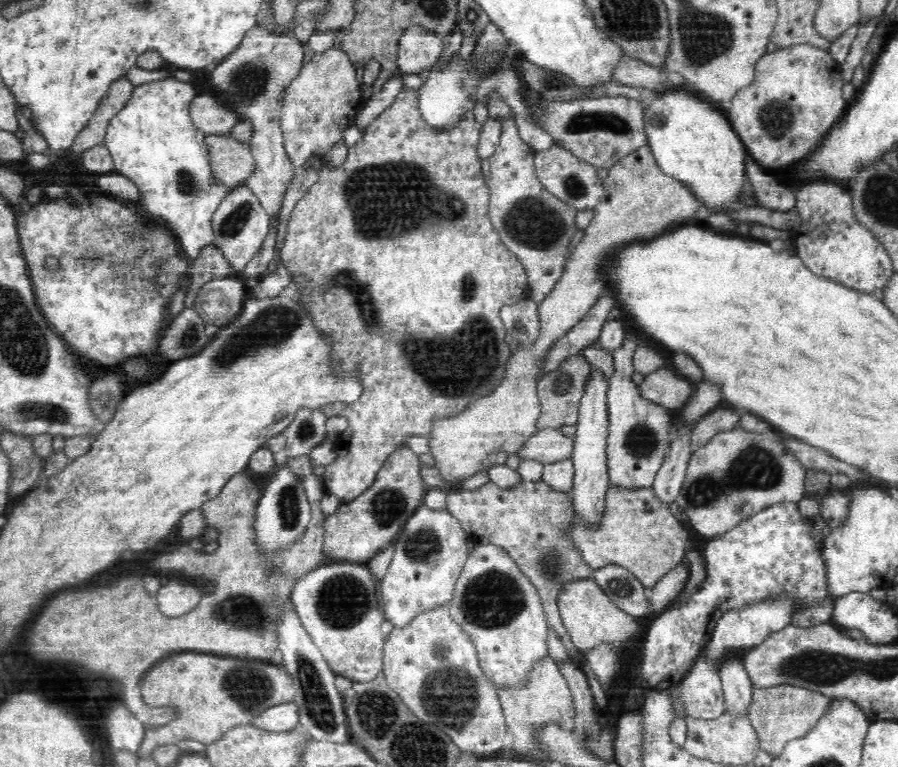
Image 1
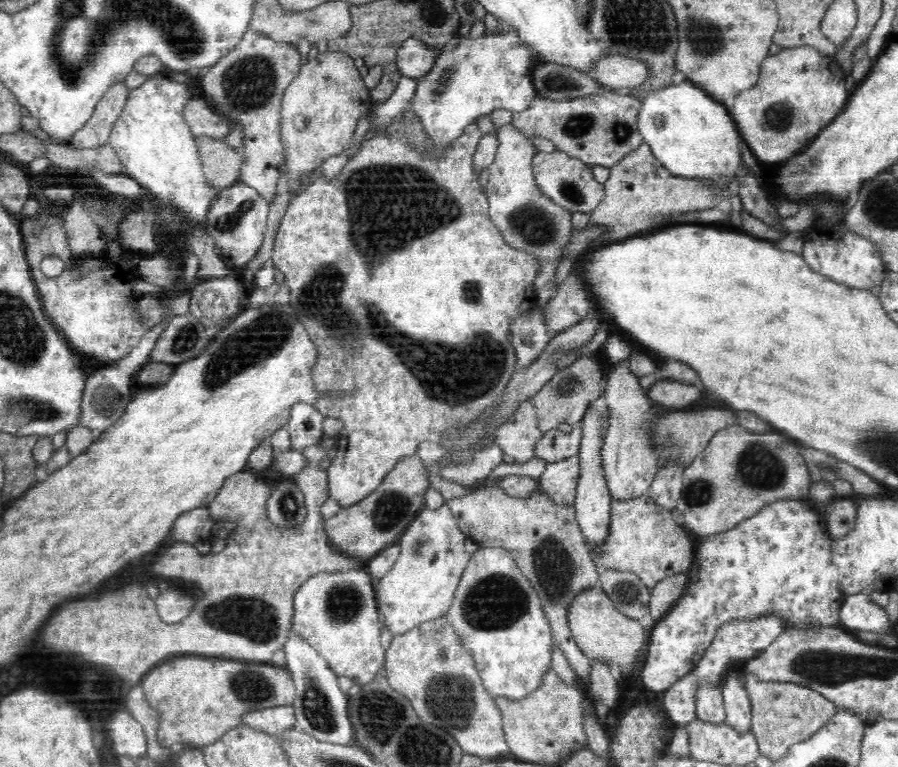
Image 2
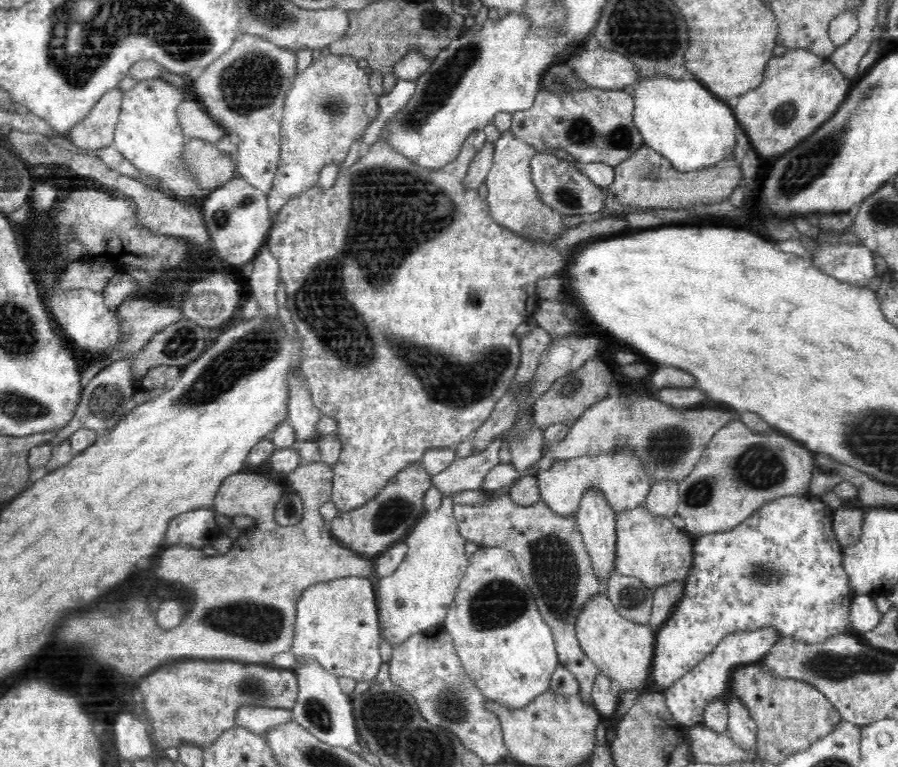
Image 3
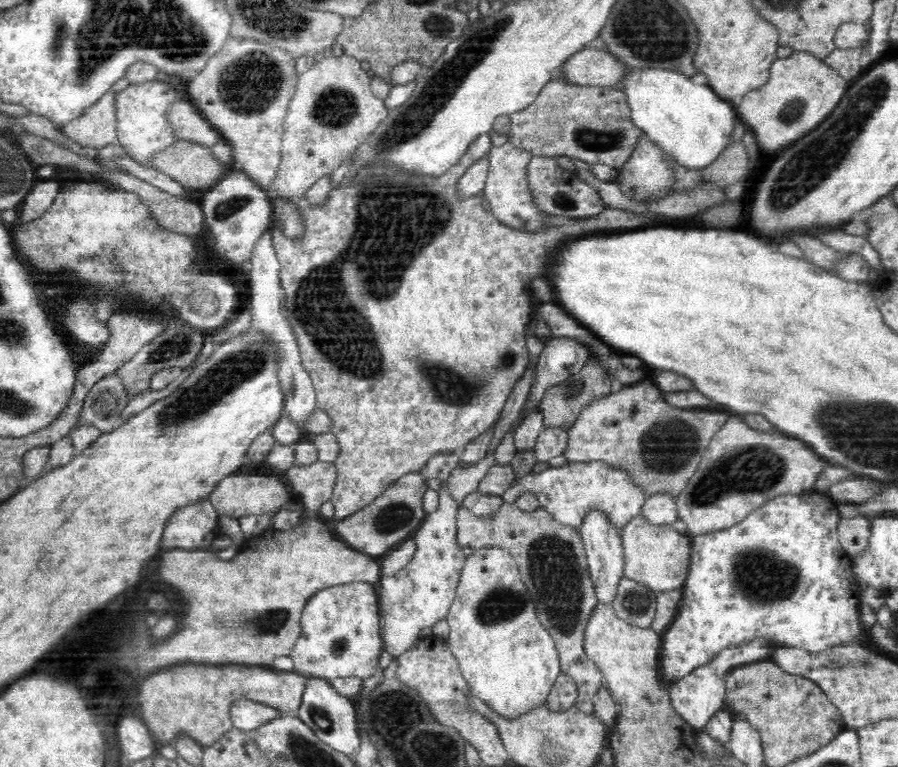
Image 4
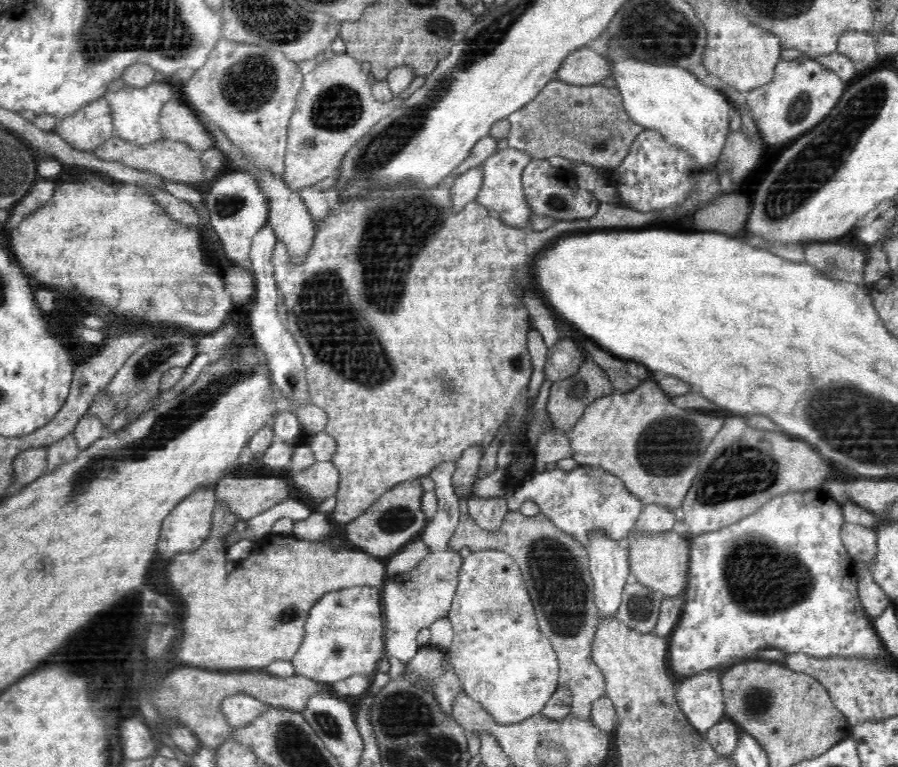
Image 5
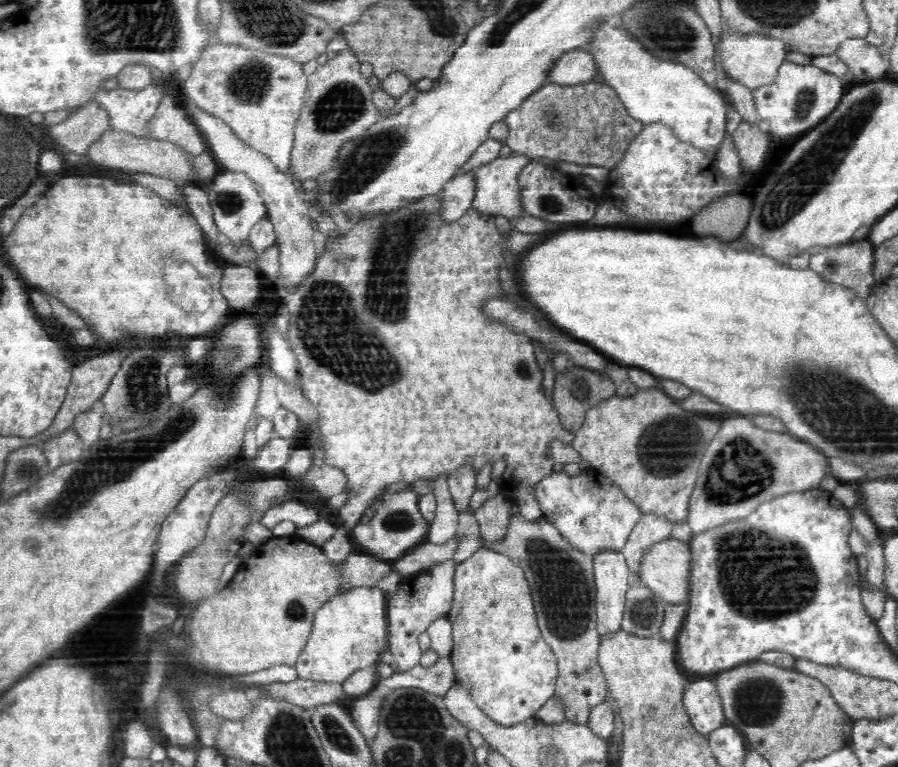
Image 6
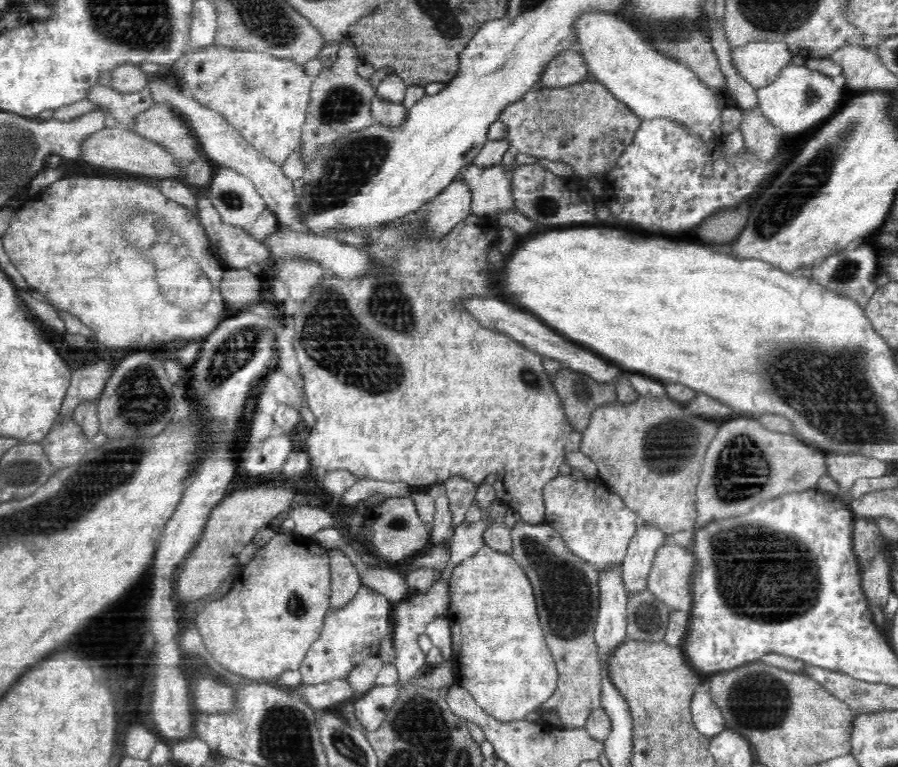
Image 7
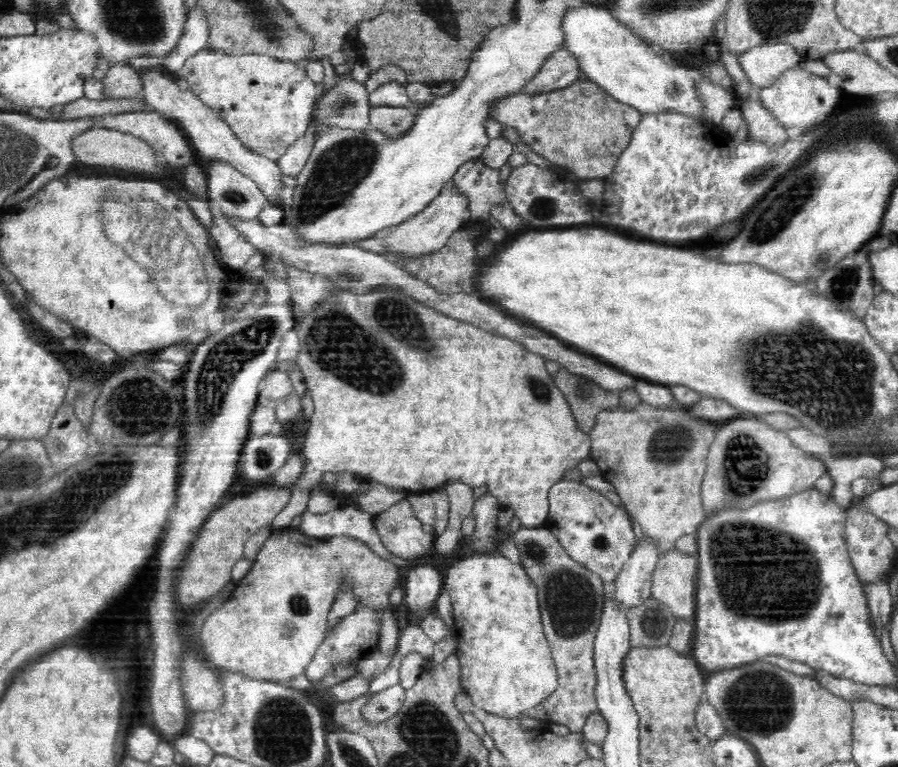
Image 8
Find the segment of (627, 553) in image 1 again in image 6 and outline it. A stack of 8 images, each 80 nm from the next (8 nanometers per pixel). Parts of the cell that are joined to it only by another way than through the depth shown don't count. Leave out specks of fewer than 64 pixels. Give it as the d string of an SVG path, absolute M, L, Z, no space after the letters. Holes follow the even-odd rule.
M666 538L662 542L656 542L647 548L640 566L641 581L662 600L670 604L687 604L689 599L689 580L691 572L692 556L689 543Z

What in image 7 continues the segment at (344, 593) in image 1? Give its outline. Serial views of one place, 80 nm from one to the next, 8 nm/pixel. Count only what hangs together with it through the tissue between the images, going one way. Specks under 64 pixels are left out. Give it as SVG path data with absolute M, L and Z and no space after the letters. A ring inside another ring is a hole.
M362 585L354 598L342 608L327 612L323 634L311 645L299 671L304 684L317 685L331 680L346 679L351 670L366 658L377 656L391 628L390 610L393 603L384 595L376 594Z

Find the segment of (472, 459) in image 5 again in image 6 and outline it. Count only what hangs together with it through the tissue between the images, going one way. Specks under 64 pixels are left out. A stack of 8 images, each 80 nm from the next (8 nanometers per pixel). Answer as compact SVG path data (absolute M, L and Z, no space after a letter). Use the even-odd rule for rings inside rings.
M468 463L456 468L448 477L449 492L454 504L456 504L456 509L463 518L465 518L465 511L468 509L474 492L476 492L476 484L476 473L474 473L472 467L468 466Z

